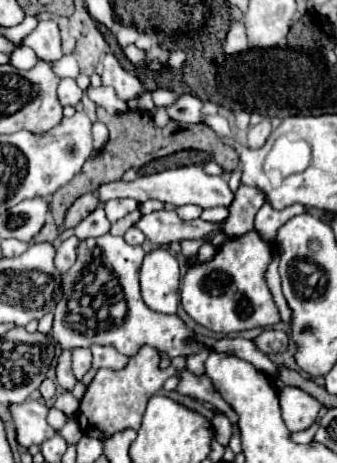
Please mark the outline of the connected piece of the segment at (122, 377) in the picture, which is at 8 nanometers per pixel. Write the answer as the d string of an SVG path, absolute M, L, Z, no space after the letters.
M142 346L142 350L138 350L138 354L134 354L134 358L130 358L122 370L98 370L80 402L78 424L82 432L104 440L126 428L138 430L148 400L162 388L166 378L171 376L180 378L180 372L174 366L160 370L158 362L160 362L158 352L152 346Z

